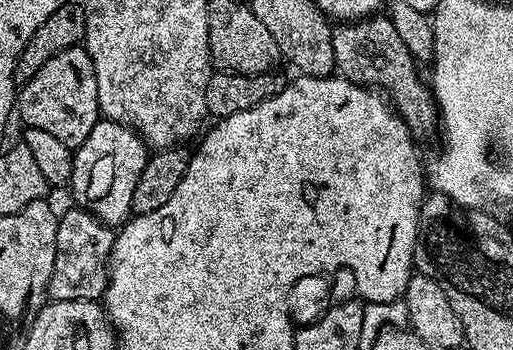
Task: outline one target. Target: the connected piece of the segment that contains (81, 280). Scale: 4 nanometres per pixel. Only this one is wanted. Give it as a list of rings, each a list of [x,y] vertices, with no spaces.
[[[70,208],[58,214],[57,251],[53,275],[49,275],[47,284],[47,297],[53,301],[99,301],[107,290],[116,230],[97,220],[87,209]]]

